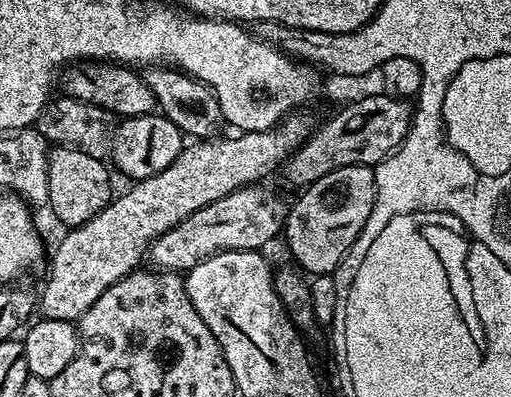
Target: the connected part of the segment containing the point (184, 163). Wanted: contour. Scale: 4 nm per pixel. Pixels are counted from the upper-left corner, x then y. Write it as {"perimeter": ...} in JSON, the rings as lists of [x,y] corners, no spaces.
{"perimeter":[[[293,112],[276,126],[269,130],[250,130],[237,133],[237,138],[221,136],[215,140],[196,140],[185,145],[184,151],[162,172],[149,178],[142,178],[131,183],[132,186],[125,194],[117,193],[108,205],[102,207],[90,220],[80,226],[73,226],[68,234],[56,246],[56,251],[51,251],[52,268],[48,276],[48,283],[44,291],[38,294],[38,310],[43,317],[54,320],[66,320],[75,323],[106,292],[106,288],[113,286],[119,278],[125,278],[145,261],[149,247],[156,238],[170,231],[175,225],[182,224],[186,216],[198,212],[206,204],[218,200],[222,196],[232,194],[244,186],[263,183],[267,174],[272,174],[276,169],[287,163],[288,157],[300,147],[305,140],[314,133],[314,124],[308,112]]]}

